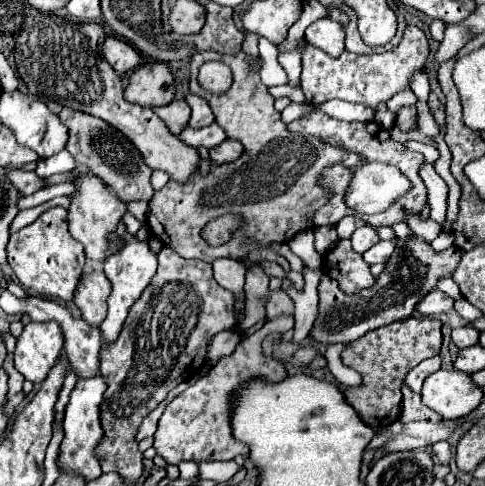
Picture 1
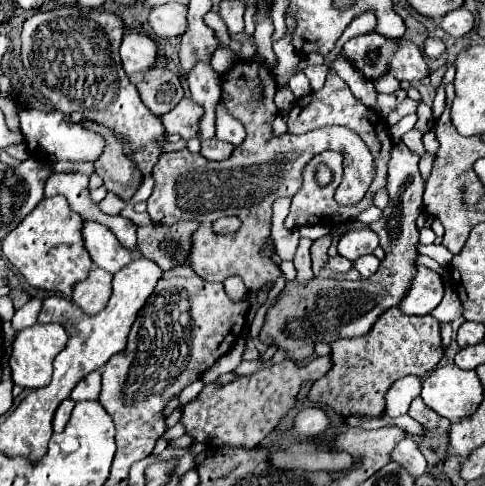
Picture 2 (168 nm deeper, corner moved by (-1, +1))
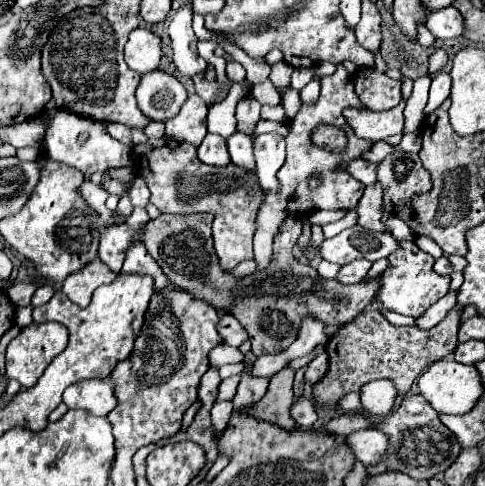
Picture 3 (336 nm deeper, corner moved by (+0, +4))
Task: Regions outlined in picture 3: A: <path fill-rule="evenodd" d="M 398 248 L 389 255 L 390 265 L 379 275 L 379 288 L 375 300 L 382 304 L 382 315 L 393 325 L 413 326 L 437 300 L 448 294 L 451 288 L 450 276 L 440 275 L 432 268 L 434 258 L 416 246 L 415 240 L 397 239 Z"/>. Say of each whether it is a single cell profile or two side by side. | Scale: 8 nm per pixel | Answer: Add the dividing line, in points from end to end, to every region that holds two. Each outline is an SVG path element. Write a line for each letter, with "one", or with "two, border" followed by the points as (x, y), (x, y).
A: two, border (384, 309), (409, 315), (416, 319)

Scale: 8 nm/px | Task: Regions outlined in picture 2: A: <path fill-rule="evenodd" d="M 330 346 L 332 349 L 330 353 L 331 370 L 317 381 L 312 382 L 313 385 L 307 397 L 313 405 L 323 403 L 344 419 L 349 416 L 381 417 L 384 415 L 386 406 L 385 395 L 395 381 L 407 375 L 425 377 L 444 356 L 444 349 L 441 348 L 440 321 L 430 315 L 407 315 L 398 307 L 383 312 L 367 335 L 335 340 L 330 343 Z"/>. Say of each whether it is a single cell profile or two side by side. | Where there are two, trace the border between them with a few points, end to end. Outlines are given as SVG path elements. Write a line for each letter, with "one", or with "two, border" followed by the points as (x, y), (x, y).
A: one

